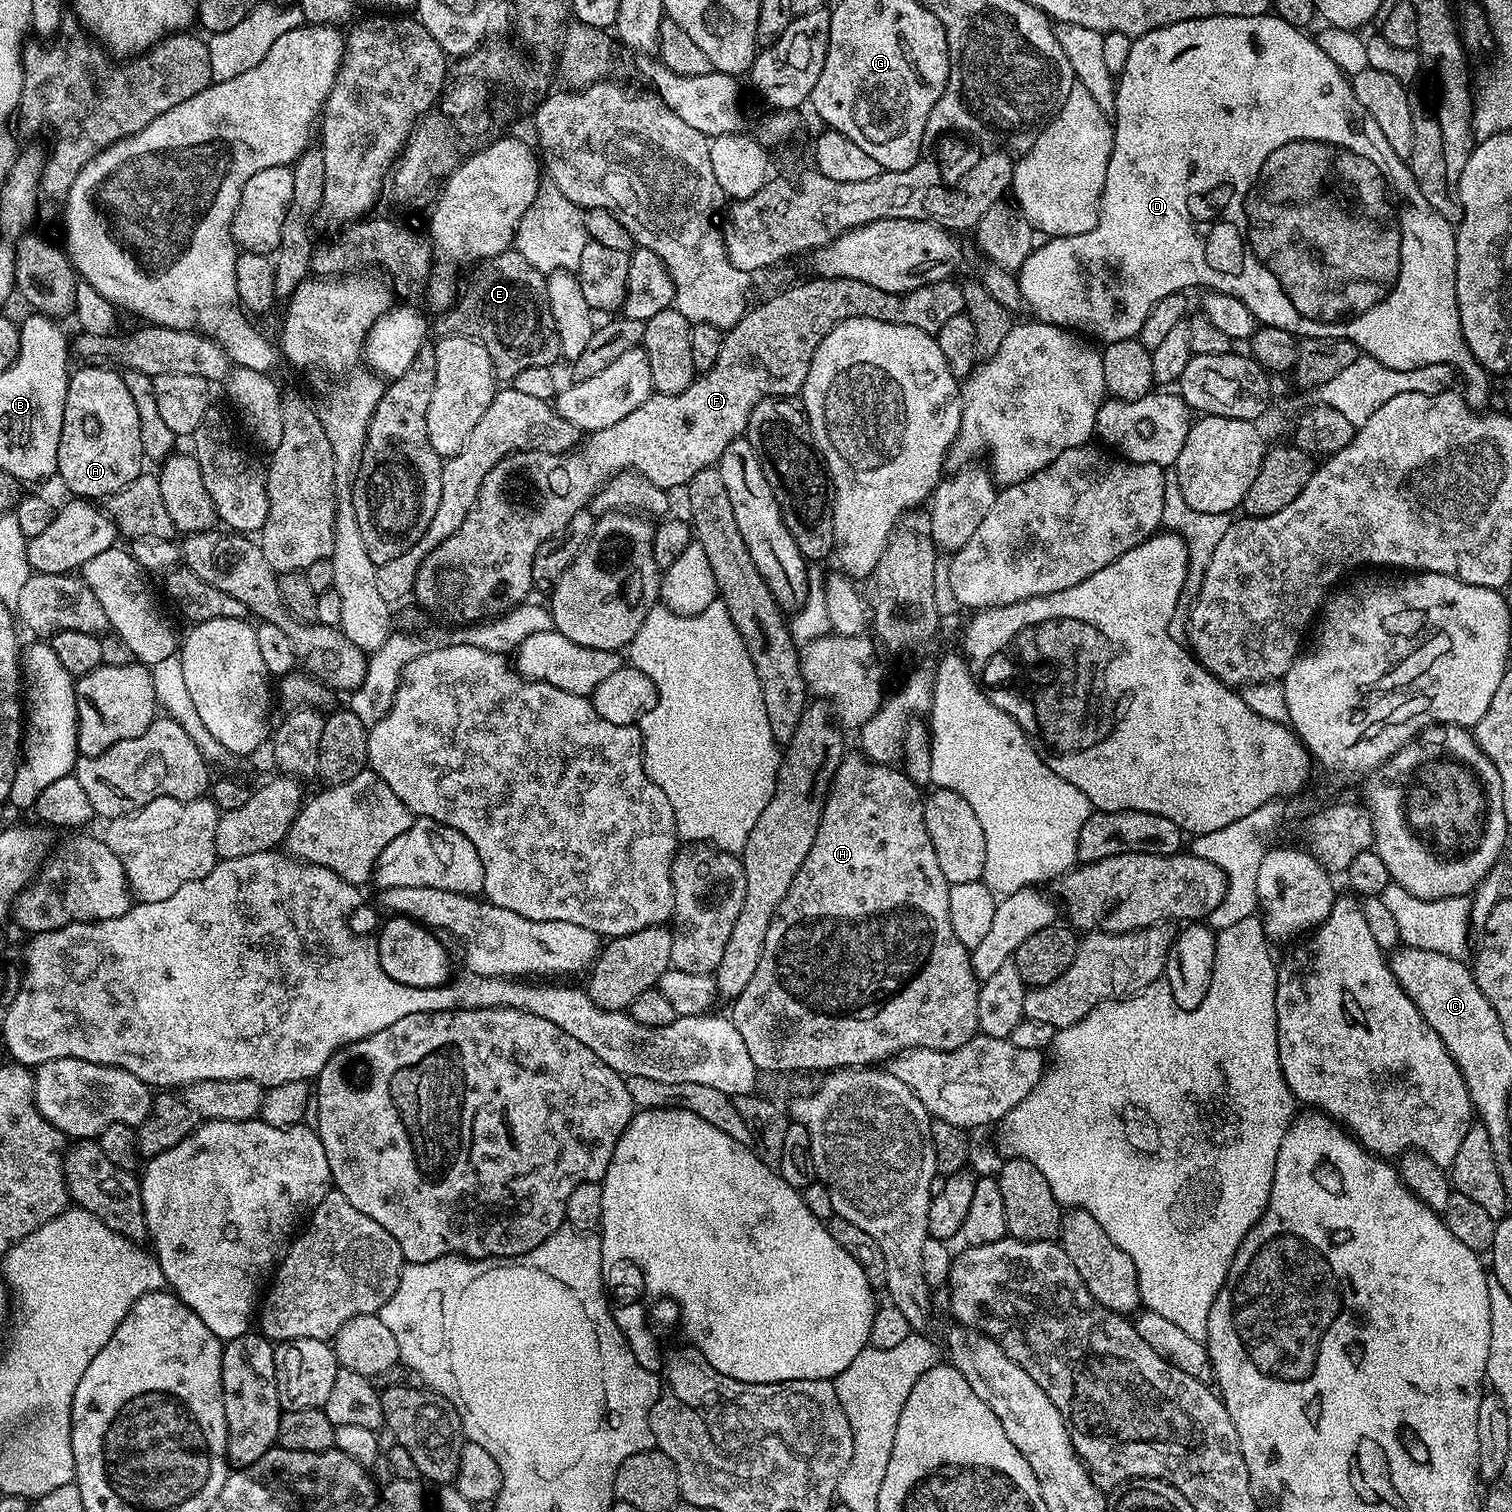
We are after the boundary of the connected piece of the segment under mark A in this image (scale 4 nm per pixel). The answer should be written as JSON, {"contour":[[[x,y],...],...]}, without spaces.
{"contour":[[[80,366],[69,375],[56,471],[73,497],[107,498],[134,482],[145,467],[144,440],[134,394],[119,371],[108,366]]]}

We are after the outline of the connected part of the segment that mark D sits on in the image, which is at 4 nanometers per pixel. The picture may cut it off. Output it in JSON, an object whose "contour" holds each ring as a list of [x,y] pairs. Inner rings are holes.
{"contour":[[[1265,14],[1265,15],[1263,15],[1263,16],[1207,16],[1207,17],[1206,17],[1206,18],[1194,18],[1194,19],[1193,19],[1193,20],[1187,20],[1187,21],[1186,21],[1186,22],[1178,22],[1178,23],[1177,23],[1177,24],[1171,24],[1171,25],[1170,25],[1170,26],[1162,26],[1162,27],[1161,27],[1161,28],[1159,28],[1159,29],[1158,29],[1158,30],[1150,30],[1150,34],[1142,34],[1142,35],[1141,35],[1141,36],[1138,36],[1138,37],[1135,37],[1135,39],[1133,39],[1133,42],[1132,42],[1132,45],[1131,45],[1131,46],[1130,46],[1130,54],[1128,54],[1128,55],[1127,55],[1127,59],[1126,59],[1126,62],[1125,62],[1125,68],[1124,68],[1124,69],[1122,69],[1122,71],[1120,71],[1120,73],[1119,73],[1119,74],[1118,74],[1118,79],[1117,79],[1117,80],[1116,80],[1116,81],[1115,81],[1115,86],[1116,86],[1116,110],[1115,110],[1115,113],[1114,113],[1114,123],[1113,123],[1113,125],[1112,125],[1112,149],[1111,149],[1111,150],[1110,150],[1110,162],[1109,162],[1109,163],[1108,163],[1108,165],[1107,165],[1107,166],[1106,166],[1106,182],[1105,182],[1105,183],[1104,183],[1104,194],[1103,194],[1103,196],[1101,196],[1101,198],[1100,198],[1100,221],[1099,221],[1099,222],[1098,222],[1098,226],[1094,226],[1094,230],[1090,230],[1090,231],[1089,231],[1089,232],[1087,232],[1087,233],[1086,233],[1086,234],[1074,234],[1074,235],[1073,235],[1073,236],[1054,236],[1054,237],[1051,237],[1051,238],[1048,238],[1048,239],[1045,239],[1045,240],[1044,240],[1044,241],[1043,241],[1043,242],[1044,242],[1044,243],[1045,243],[1045,244],[1044,244],[1044,245],[1042,245],[1042,246],[1041,246],[1041,248],[1040,248],[1040,245],[1039,245],[1039,246],[1036,246],[1036,247],[1033,247],[1033,249],[1032,249],[1032,253],[1031,253],[1031,254],[1029,254],[1029,256],[1028,256],[1028,257],[1027,257],[1027,258],[1026,258],[1026,262],[1022,262],[1022,266],[1021,266],[1021,267],[1020,267],[1020,269],[1019,269],[1019,270],[1018,270],[1018,283],[1019,283],[1019,285],[1020,285],[1020,293],[1021,293],[1021,294],[1022,294],[1022,298],[1023,298],[1023,299],[1024,299],[1024,302],[1025,302],[1025,305],[1026,305],[1026,308],[1027,308],[1027,311],[1029,311],[1029,310],[1030,310],[1030,311],[1032,311],[1032,312],[1033,312],[1033,314],[1034,314],[1034,315],[1036,315],[1036,316],[1033,316],[1033,317],[1035,317],[1035,319],[1036,319],[1036,320],[1037,320],[1037,321],[1040,321],[1040,322],[1047,322],[1047,323],[1050,323],[1050,324],[1056,324],[1056,325],[1057,325],[1057,326],[1059,326],[1059,328],[1067,328],[1067,329],[1069,329],[1069,330],[1075,330],[1075,331],[1076,331],[1076,332],[1077,332],[1077,333],[1080,333],[1080,334],[1083,334],[1083,335],[1084,335],[1084,336],[1085,336],[1085,337],[1088,337],[1088,338],[1091,338],[1091,339],[1092,339],[1092,340],[1093,340],[1093,341],[1096,341],[1096,340],[1100,340],[1100,341],[1096,341],[1096,342],[1103,342],[1103,343],[1104,343],[1104,344],[1113,344],[1113,343],[1114,343],[1114,342],[1118,342],[1118,341],[1119,341],[1119,340],[1135,340],[1135,339],[1137,339],[1137,337],[1139,337],[1139,335],[1140,335],[1140,331],[1141,331],[1141,330],[1142,330],[1142,322],[1146,322],[1146,314],[1150,314],[1150,310],[1154,310],[1154,306],[1155,306],[1155,305],[1156,305],[1156,304],[1157,304],[1157,303],[1158,303],[1158,302],[1162,302],[1162,298],[1166,298],[1166,294],[1174,294],[1174,293],[1175,293],[1175,292],[1184,292],[1184,291],[1185,291],[1185,290],[1189,290],[1189,289],[1188,289],[1188,288],[1200,288],[1200,289],[1199,289],[1199,290],[1211,290],[1211,291],[1214,291],[1214,292],[1221,292],[1221,293],[1222,293],[1222,294],[1230,294],[1230,295],[1231,295],[1231,296],[1233,296],[1233,297],[1234,297],[1234,298],[1238,298],[1238,299],[1239,299],[1239,300],[1240,300],[1240,301],[1241,301],[1241,302],[1243,302],[1243,303],[1244,303],[1244,305],[1245,305],[1245,306],[1246,306],[1246,307],[1247,307],[1247,308],[1248,308],[1248,309],[1249,309],[1249,310],[1250,310],[1250,314],[1254,314],[1254,315],[1255,315],[1255,316],[1256,316],[1256,319],[1257,319],[1257,321],[1259,321],[1259,323],[1260,323],[1260,324],[1261,324],[1261,325],[1264,325],[1264,326],[1267,326],[1267,327],[1269,327],[1269,328],[1277,328],[1277,329],[1278,329],[1278,330],[1286,330],[1286,331],[1287,331],[1287,332],[1290,332],[1290,333],[1292,333],[1292,335],[1293,335],[1293,336],[1295,336],[1295,337],[1297,337],[1297,338],[1346,338],[1346,339],[1347,339],[1347,340],[1349,340],[1349,341],[1350,341],[1350,342],[1354,342],[1354,343],[1355,343],[1355,344],[1357,344],[1357,346],[1358,346],[1358,347],[1359,347],[1359,348],[1360,348],[1360,351],[1361,351],[1361,353],[1363,353],[1363,355],[1365,355],[1365,356],[1369,356],[1369,357],[1372,357],[1372,358],[1374,358],[1374,359],[1376,359],[1376,360],[1377,360],[1377,361],[1378,361],[1378,362],[1380,362],[1380,363],[1381,363],[1381,364],[1382,364],[1382,366],[1384,366],[1384,367],[1390,367],[1390,368],[1393,368],[1393,369],[1394,369],[1394,370],[1398,370],[1398,371],[1408,371],[1408,370],[1414,370],[1414,369],[1415,369],[1415,368],[1416,368],[1416,367],[1424,367],[1424,366],[1434,366],[1434,365],[1439,365],[1439,366],[1441,366],[1441,365],[1445,365],[1445,364],[1446,364],[1446,363],[1447,363],[1447,362],[1449,362],[1449,365],[1450,365],[1450,366],[1451,366],[1451,367],[1452,367],[1452,368],[1453,368],[1453,369],[1454,369],[1454,370],[1455,370],[1455,371],[1456,371],[1456,372],[1457,372],[1457,373],[1458,373],[1458,374],[1459,374],[1459,377],[1460,377],[1460,374],[1461,374],[1461,376],[1462,376],[1462,377],[1463,377],[1463,378],[1464,378],[1464,388],[1463,388],[1463,387],[1462,387],[1462,395],[1463,395],[1463,398],[1464,398],[1464,401],[1465,401],[1465,402],[1466,402],[1466,403],[1467,403],[1467,406],[1468,406],[1468,408],[1472,408],[1472,409],[1474,409],[1474,410],[1476,410],[1476,411],[1483,411],[1483,410],[1484,410],[1484,409],[1487,409],[1487,408],[1488,408],[1488,407],[1489,407],[1489,404],[1488,404],[1488,402],[1489,402],[1489,400],[1490,400],[1490,396],[1489,396],[1489,395],[1490,395],[1490,394],[1491,394],[1491,392],[1492,392],[1492,386],[1491,386],[1491,384],[1490,384],[1490,380],[1492,380],[1492,378],[1491,378],[1491,375],[1490,375],[1490,374],[1489,374],[1489,373],[1488,373],[1488,372],[1487,372],[1487,371],[1485,371],[1485,369],[1484,369],[1484,368],[1483,368],[1483,366],[1482,366],[1482,365],[1481,365],[1481,364],[1480,364],[1480,363],[1478,363],[1478,361],[1477,361],[1477,360],[1476,360],[1476,359],[1474,359],[1474,357],[1473,357],[1473,356],[1471,356],[1471,354],[1468,354],[1468,355],[1464,355],[1464,356],[1465,356],[1465,357],[1464,357],[1464,356],[1460,356],[1460,352],[1461,352],[1461,353],[1462,353],[1462,337],[1461,337],[1461,334],[1460,334],[1460,311],[1459,311],[1459,310],[1458,310],[1458,298],[1457,298],[1457,297],[1456,297],[1456,228],[1455,228],[1455,227],[1454,227],[1454,225],[1453,225],[1453,224],[1452,224],[1452,223],[1450,223],[1450,222],[1449,222],[1449,220],[1447,220],[1447,219],[1446,219],[1446,218],[1442,218],[1442,214],[1438,214],[1438,210],[1434,210],[1434,206],[1430,206],[1430,202],[1426,202],[1426,198],[1425,198],[1425,197],[1424,197],[1424,195],[1423,195],[1423,194],[1422,194],[1422,190],[1421,190],[1421,189],[1420,189],[1420,187],[1418,187],[1418,186],[1417,186],[1417,185],[1416,185],[1416,179],[1414,179],[1414,177],[1412,177],[1412,169],[1411,169],[1411,167],[1409,167],[1409,165],[1408,165],[1408,164],[1407,164],[1407,163],[1406,163],[1406,161],[1404,161],[1404,160],[1403,160],[1403,159],[1402,159],[1402,158],[1398,158],[1398,154],[1394,154],[1394,150],[1393,150],[1393,149],[1391,149],[1391,147],[1390,147],[1390,144],[1389,144],[1389,143],[1388,143],[1388,142],[1386,142],[1386,138],[1385,138],[1385,137],[1383,137],[1383,135],[1382,135],[1382,130],[1378,130],[1378,122],[1374,122],[1374,118],[1370,118],[1370,114],[1369,114],[1369,113],[1368,113],[1368,112],[1367,112],[1367,110],[1366,110],[1366,109],[1365,109],[1365,108],[1364,108],[1364,107],[1363,107],[1363,106],[1362,106],[1362,102],[1358,102],[1358,98],[1357,98],[1357,97],[1356,97],[1356,95],[1355,95],[1355,94],[1354,94],[1354,90],[1353,90],[1353,89],[1352,89],[1352,85],[1351,85],[1351,83],[1350,83],[1350,80],[1349,80],[1349,77],[1348,77],[1348,76],[1347,76],[1347,75],[1346,75],[1346,74],[1345,74],[1345,72],[1343,72],[1343,70],[1341,70],[1341,69],[1340,69],[1340,67],[1338,67],[1338,65],[1337,65],[1337,64],[1335,64],[1335,63],[1334,63],[1334,62],[1330,62],[1330,54],[1326,54],[1326,50],[1322,50],[1322,49],[1321,49],[1321,48],[1320,48],[1320,47],[1318,47],[1318,46],[1317,46],[1317,44],[1316,44],[1316,41],[1315,41],[1315,39],[1313,39],[1313,37],[1312,37],[1312,36],[1311,36],[1311,35],[1310,35],[1310,36],[1309,36],[1309,37],[1308,37],[1308,36],[1307,36],[1307,35],[1308,35],[1308,34],[1309,34],[1309,33],[1308,33],[1308,32],[1307,32],[1307,31],[1304,31],[1304,30],[1301,30],[1301,29],[1298,29],[1298,28],[1295,28],[1295,27],[1294,27],[1294,26],[1290,26],[1290,22],[1282,22],[1282,18],[1278,18],[1278,17],[1277,17],[1277,16],[1276,16],[1276,15],[1275,15],[1275,14]]]}

